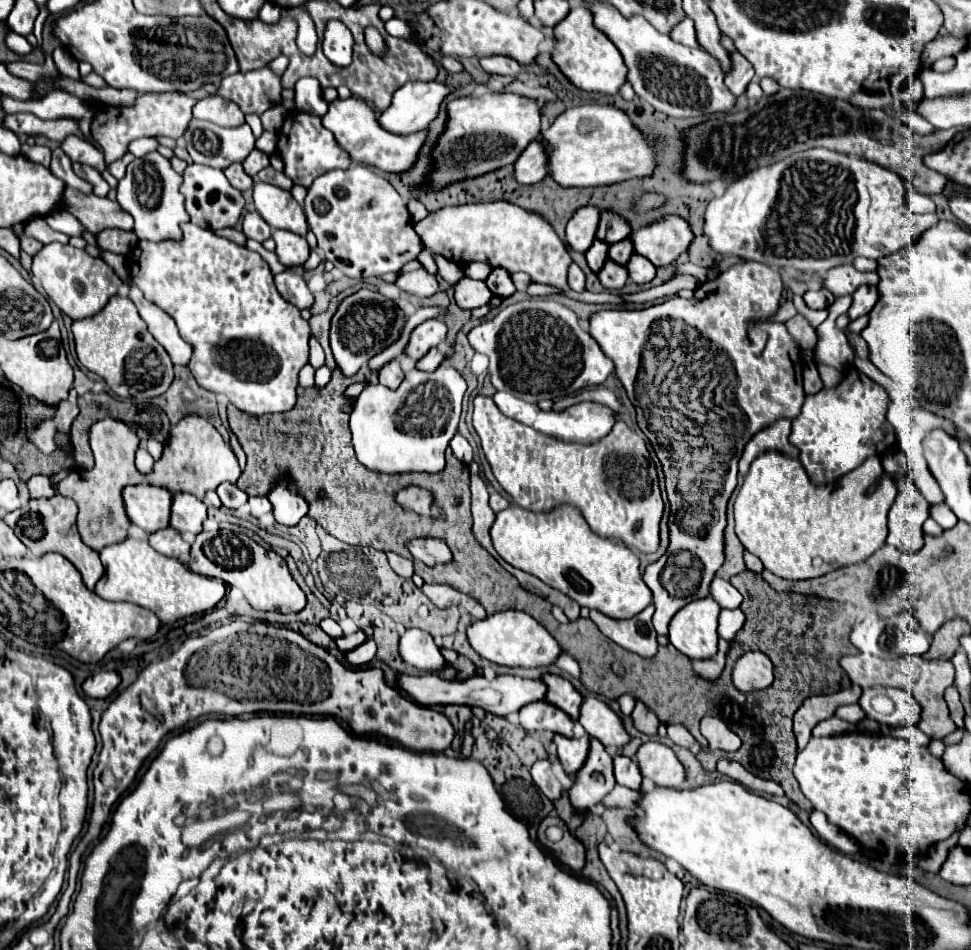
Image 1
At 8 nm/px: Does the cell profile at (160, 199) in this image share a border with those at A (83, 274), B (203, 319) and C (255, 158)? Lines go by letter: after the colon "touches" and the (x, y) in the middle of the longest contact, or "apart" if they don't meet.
A: apart
B: touches (166, 239)
C: apart

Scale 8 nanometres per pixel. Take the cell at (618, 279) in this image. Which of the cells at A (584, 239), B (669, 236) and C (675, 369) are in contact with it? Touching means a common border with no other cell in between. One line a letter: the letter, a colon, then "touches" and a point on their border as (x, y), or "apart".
A: apart
B: apart
C: apart

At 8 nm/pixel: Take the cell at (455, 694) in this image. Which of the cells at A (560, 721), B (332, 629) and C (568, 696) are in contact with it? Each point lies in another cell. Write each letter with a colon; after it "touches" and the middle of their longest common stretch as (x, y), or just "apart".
A: touches (528, 704)
B: apart
C: touches (545, 687)

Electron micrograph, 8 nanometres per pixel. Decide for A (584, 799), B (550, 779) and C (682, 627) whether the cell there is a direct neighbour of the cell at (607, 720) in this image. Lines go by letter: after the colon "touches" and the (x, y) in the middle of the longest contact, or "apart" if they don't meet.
A: touches (600, 741)
B: apart
C: apart

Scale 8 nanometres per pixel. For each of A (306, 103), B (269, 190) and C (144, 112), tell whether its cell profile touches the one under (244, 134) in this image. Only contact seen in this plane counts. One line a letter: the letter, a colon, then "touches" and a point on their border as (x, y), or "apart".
A: apart
B: apart
C: touches (186, 128)

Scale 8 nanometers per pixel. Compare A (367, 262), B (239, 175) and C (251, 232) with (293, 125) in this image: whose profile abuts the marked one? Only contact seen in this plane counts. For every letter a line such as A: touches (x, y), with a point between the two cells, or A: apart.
A: touches (328, 171)
B: apart
C: apart

